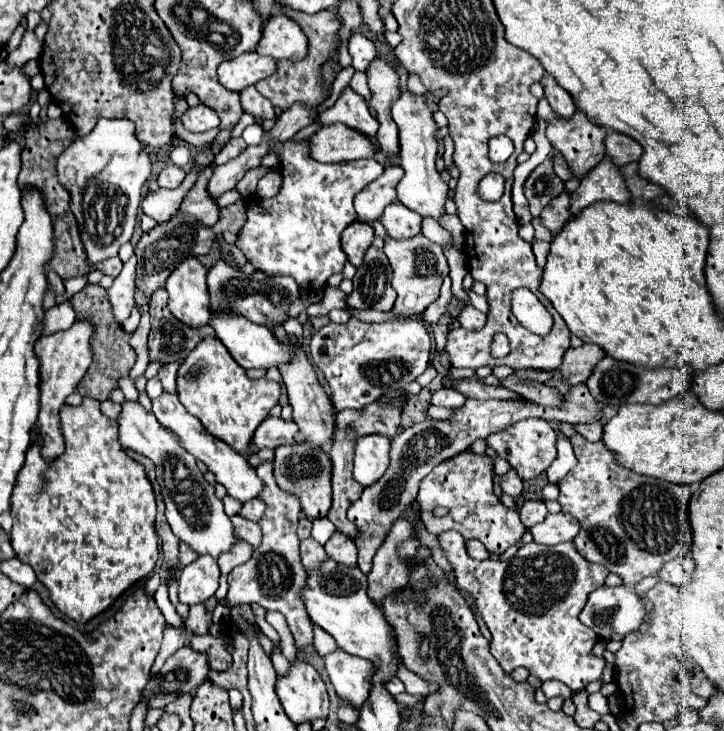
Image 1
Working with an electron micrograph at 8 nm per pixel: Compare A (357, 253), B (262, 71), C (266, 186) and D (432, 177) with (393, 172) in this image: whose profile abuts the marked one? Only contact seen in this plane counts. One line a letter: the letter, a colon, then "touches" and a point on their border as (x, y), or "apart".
A: touches (363, 221)
B: apart
C: apart
D: touches (399, 182)

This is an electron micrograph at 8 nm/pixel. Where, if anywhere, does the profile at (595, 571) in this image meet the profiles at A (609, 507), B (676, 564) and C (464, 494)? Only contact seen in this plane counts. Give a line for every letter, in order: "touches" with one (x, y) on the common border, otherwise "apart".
A: touches (589, 560)
B: apart
C: touches (454, 531)

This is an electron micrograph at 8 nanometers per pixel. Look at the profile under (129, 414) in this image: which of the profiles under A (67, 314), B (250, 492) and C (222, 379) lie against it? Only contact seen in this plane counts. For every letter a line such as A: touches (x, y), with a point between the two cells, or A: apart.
A: apart
B: touches (175, 434)
C: apart

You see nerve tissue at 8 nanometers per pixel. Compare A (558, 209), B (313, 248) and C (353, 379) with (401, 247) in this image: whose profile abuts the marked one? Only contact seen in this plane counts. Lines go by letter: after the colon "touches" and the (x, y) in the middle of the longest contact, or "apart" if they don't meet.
A: apart
B: apart
C: touches (408, 315)

